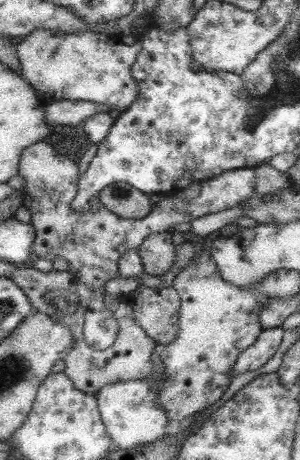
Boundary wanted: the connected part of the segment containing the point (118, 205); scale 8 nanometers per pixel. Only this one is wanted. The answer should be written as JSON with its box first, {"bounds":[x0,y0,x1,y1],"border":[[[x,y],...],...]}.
{"bounds":[98,181,154,220],"border":[[[122,181],[109,184],[98,193],[98,196],[110,212],[130,220],[144,219],[154,205],[146,193]]]}

